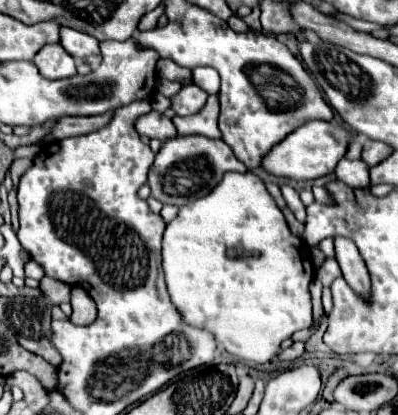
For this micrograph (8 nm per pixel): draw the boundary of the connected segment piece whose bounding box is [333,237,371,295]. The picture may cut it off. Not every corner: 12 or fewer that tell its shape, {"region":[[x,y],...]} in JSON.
{"region":[[333,237],[345,281],[367,295],[371,279],[355,243]]}

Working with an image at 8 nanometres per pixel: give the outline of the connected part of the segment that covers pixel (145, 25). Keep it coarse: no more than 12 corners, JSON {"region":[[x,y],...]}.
{"region":[[163,5],[139,21],[139,31],[155,29]]}

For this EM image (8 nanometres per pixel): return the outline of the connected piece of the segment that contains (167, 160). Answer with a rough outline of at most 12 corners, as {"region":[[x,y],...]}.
{"region":[[221,139],[163,143],[151,195],[185,205],[247,167]]}

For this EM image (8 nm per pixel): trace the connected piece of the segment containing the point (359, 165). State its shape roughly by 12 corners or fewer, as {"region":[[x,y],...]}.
{"region":[[341,159],[335,175],[349,187],[369,187],[367,163]]}

